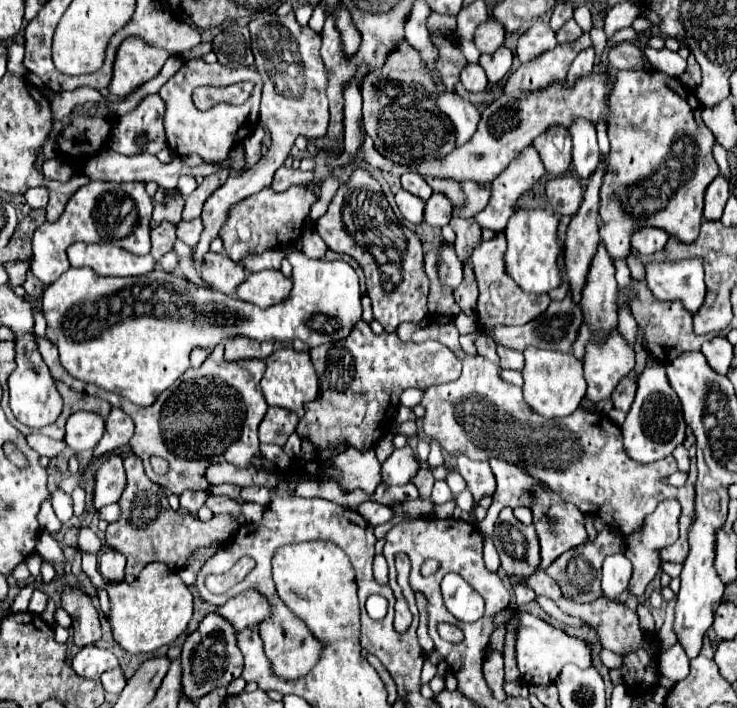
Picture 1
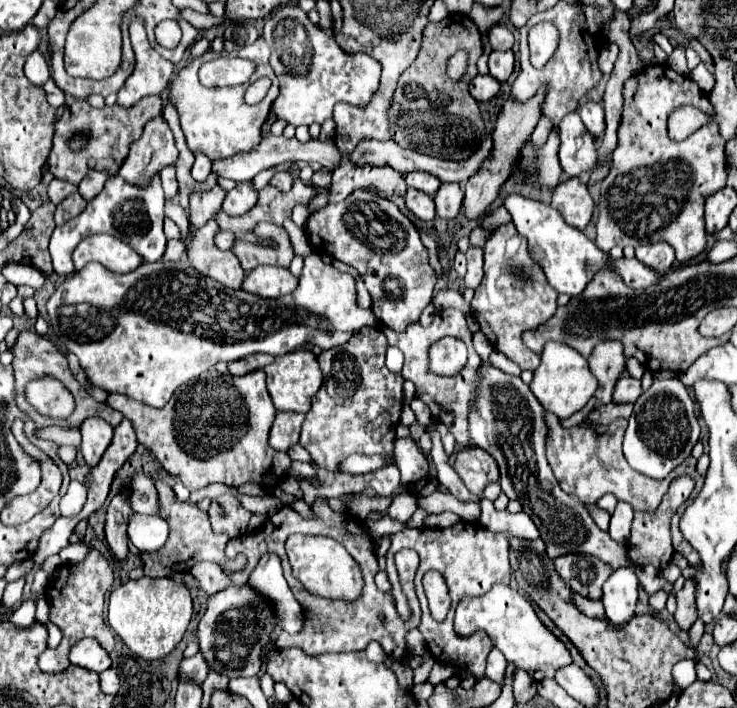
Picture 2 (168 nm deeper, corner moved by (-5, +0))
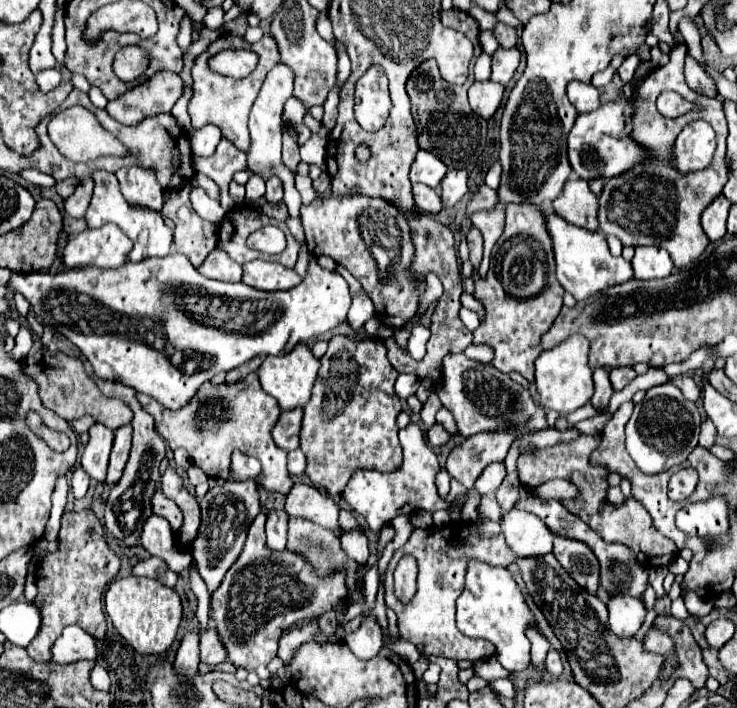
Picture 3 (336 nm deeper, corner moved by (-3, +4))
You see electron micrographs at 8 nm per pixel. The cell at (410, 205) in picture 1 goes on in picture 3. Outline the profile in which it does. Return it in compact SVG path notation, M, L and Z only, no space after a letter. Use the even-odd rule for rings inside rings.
M413 183L413 197L419 211L429 213L429 215L435 215L441 211L441 197L437 195L435 189L421 183Z

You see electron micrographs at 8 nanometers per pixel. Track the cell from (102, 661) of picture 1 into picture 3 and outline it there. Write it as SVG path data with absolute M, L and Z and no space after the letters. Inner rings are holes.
M77 625L65 627L65 631L57 637L51 647L53 661L57 663L73 663L81 659L95 659L97 649L93 637Z

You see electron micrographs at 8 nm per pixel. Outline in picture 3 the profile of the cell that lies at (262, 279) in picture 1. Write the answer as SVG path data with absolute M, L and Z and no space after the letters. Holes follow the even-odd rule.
M251 261L243 265L243 283L263 291L277 291L277 289L291 289L301 283L301 277L279 263L269 261Z

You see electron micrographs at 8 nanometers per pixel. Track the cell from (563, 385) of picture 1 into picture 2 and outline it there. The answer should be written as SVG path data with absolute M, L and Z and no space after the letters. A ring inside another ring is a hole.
M549 341L543 347L541 365L535 369L535 375L529 387L545 411L555 413L559 419L567 419L575 411L581 411L587 405L587 401L593 397L597 389L597 379L591 375L587 367L587 359L583 355L579 355L575 349L571 349L565 343Z

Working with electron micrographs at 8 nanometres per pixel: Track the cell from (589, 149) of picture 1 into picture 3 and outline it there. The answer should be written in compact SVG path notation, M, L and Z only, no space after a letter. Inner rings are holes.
M577 81L569 83L567 97L579 113L589 113L599 107L599 93L589 83L577 83Z

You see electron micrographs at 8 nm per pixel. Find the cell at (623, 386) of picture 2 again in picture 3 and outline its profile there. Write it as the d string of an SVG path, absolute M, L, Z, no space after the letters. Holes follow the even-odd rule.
M617 367L613 371L609 371L609 379L613 383L613 389L615 391L621 391L629 381L633 381L637 377L635 369L633 367Z

